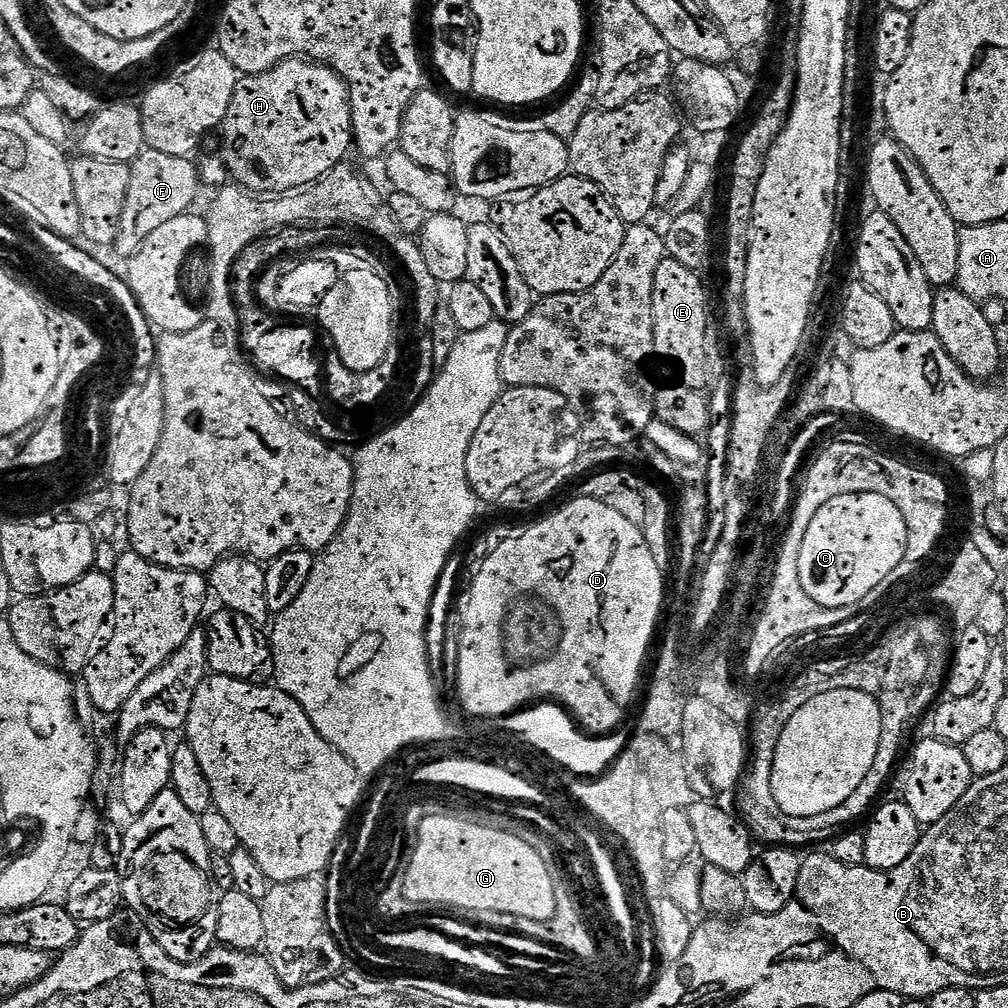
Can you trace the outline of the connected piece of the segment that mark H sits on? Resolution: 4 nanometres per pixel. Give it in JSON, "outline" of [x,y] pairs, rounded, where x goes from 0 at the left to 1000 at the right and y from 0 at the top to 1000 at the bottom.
{"outline":[[[306,58],[279,60],[258,75],[242,75],[235,82],[224,117],[218,126],[219,157],[227,176],[249,192],[270,192],[275,188],[301,188],[313,183],[342,158],[351,143],[345,86],[332,71]]]}

